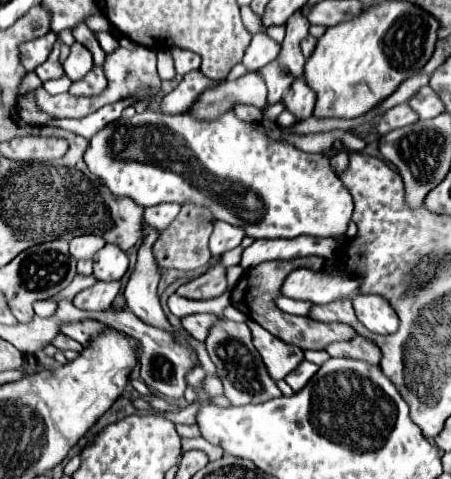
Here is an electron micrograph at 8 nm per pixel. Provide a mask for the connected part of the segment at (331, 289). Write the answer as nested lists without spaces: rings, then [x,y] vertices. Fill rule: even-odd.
[[[293,270],[283,282],[283,294],[293,300],[307,300],[313,304],[333,302],[335,298],[357,298],[359,282],[347,276],[331,276],[327,272],[313,270]]]

